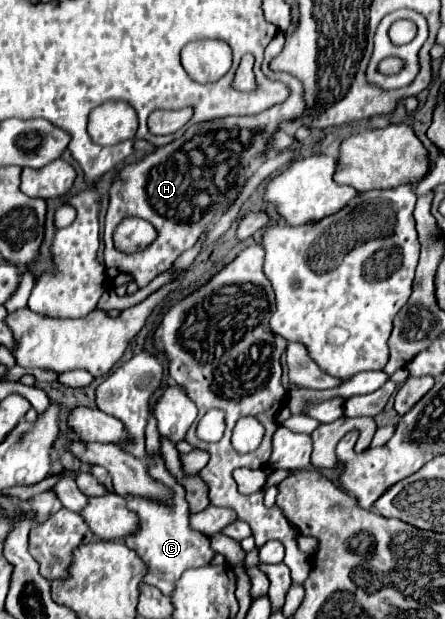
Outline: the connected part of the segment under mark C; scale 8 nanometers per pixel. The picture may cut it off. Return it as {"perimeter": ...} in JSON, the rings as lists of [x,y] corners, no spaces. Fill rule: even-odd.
{"perimeter":[[[152,457],[148,459],[148,473],[162,481],[164,485],[174,489],[174,509],[170,511],[168,505],[154,503],[150,499],[136,499],[136,497],[126,497],[128,499],[128,507],[132,511],[136,511],[138,519],[140,519],[140,531],[136,535],[130,535],[124,539],[124,543],[134,549],[140,559],[148,565],[148,573],[144,577],[144,581],[156,589],[160,589],[164,595],[172,595],[176,581],[180,579],[180,575],[190,569],[190,567],[204,567],[214,559],[214,551],[210,547],[210,537],[206,537],[200,531],[194,531],[190,527],[190,509],[188,503],[184,499],[184,487],[176,483],[176,479],[166,471],[166,465],[162,463],[162,457]]]}

